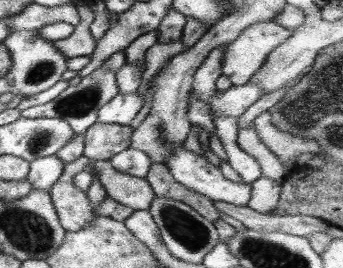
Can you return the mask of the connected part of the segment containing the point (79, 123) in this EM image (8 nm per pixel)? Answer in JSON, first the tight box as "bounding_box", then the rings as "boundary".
{"bounding_box":[21,64,119,134],"boundary":[[[102,64],[92,73],[83,77],[80,83],[68,86],[59,97],[55,97],[52,101],[44,105],[35,105],[21,112],[22,117],[36,119],[39,117],[57,117],[65,119],[75,133],[84,134],[85,131],[97,122],[97,113],[100,107],[106,105],[119,92],[115,73],[107,70]]]}

